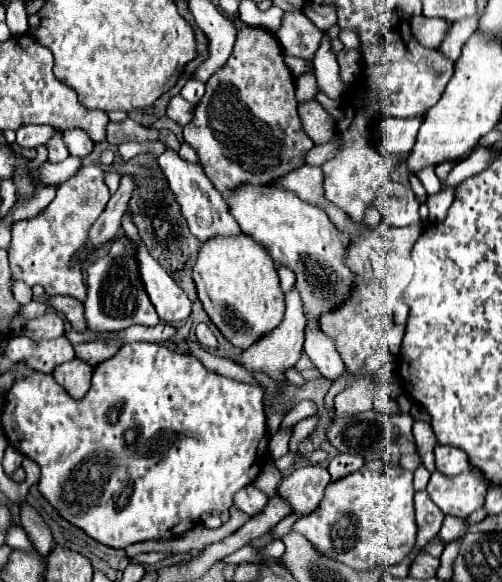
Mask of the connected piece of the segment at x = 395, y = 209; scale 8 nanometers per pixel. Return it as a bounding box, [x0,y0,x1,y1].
[375,181,419,227]

